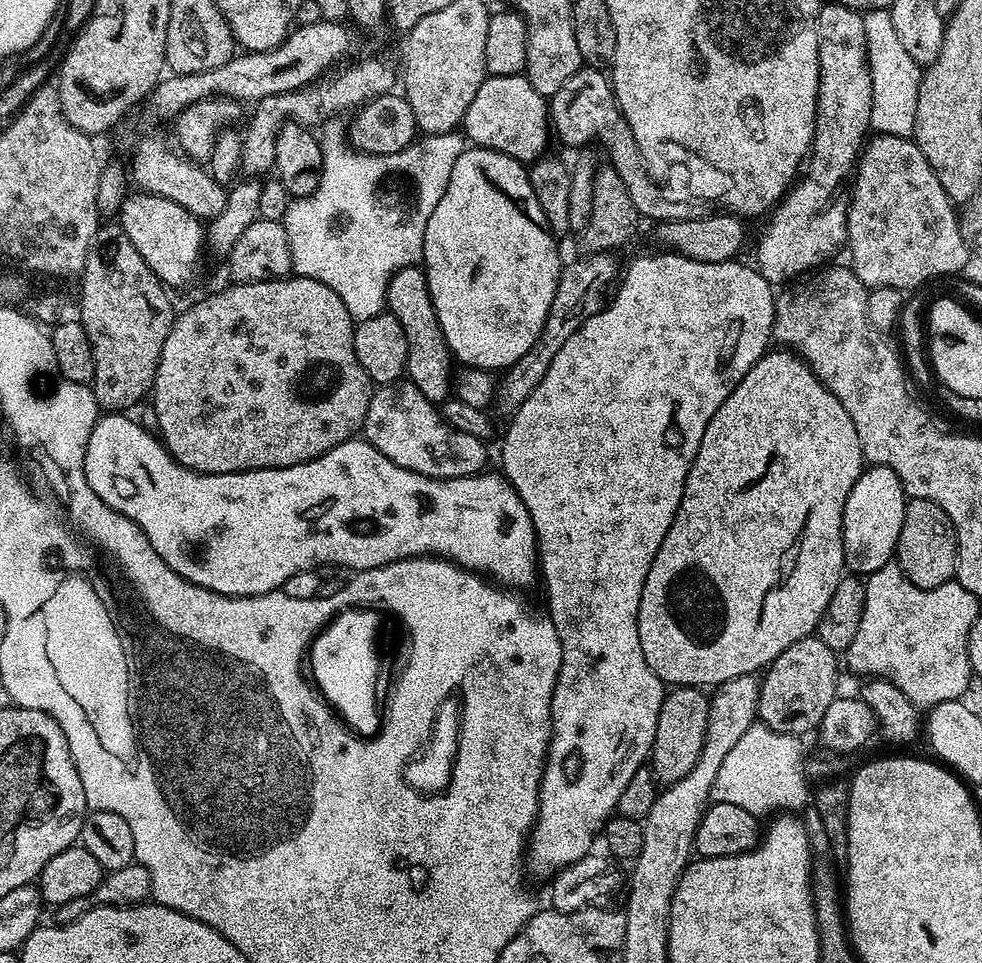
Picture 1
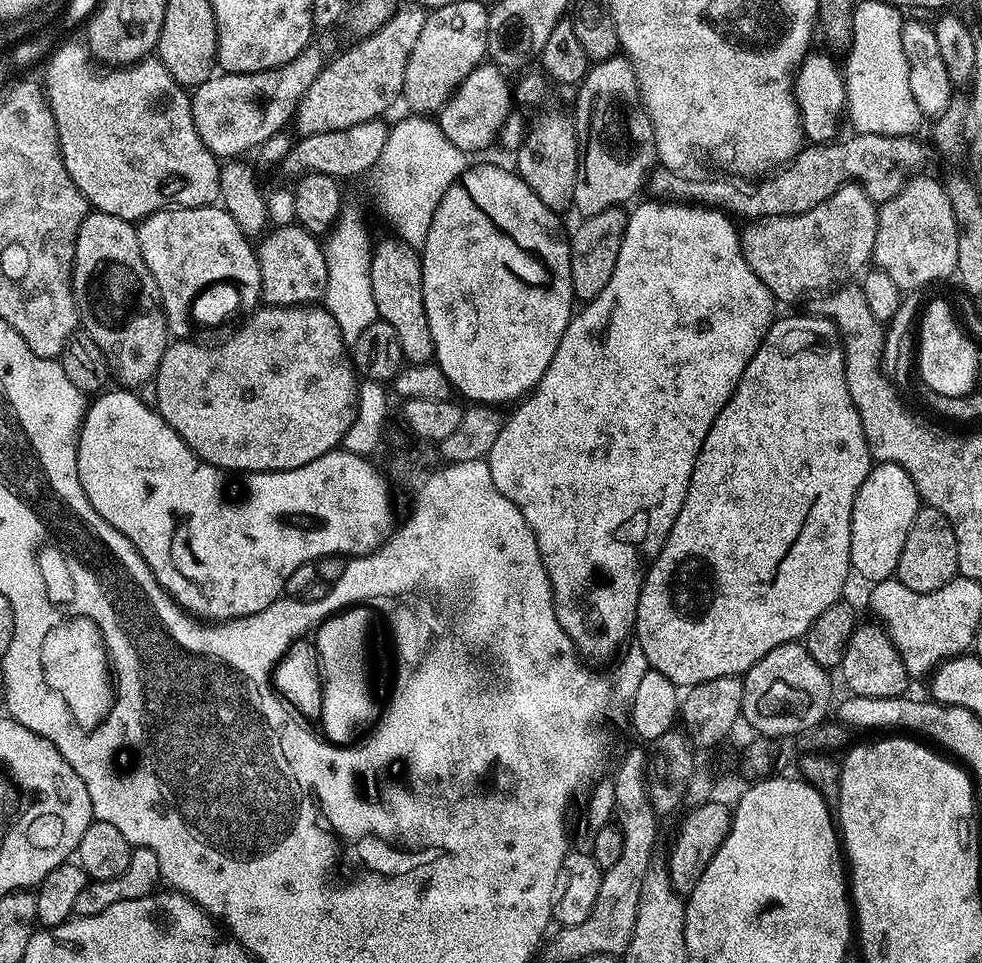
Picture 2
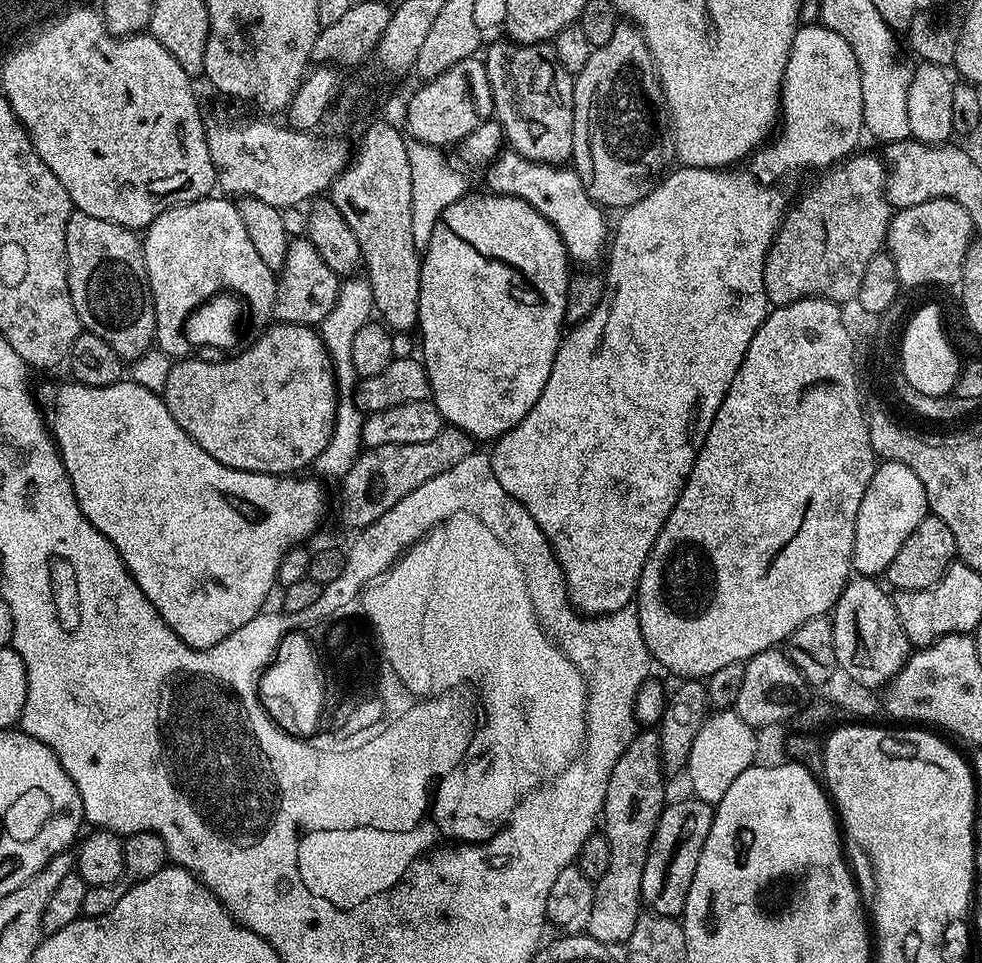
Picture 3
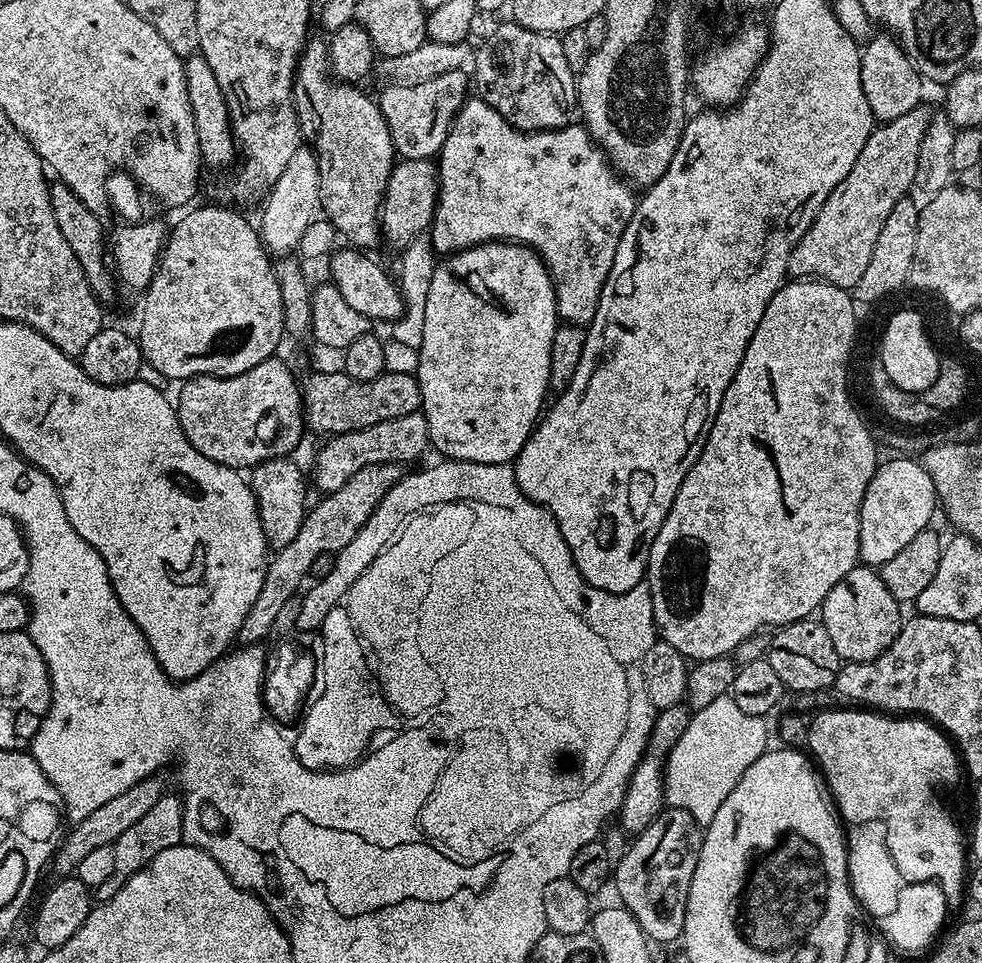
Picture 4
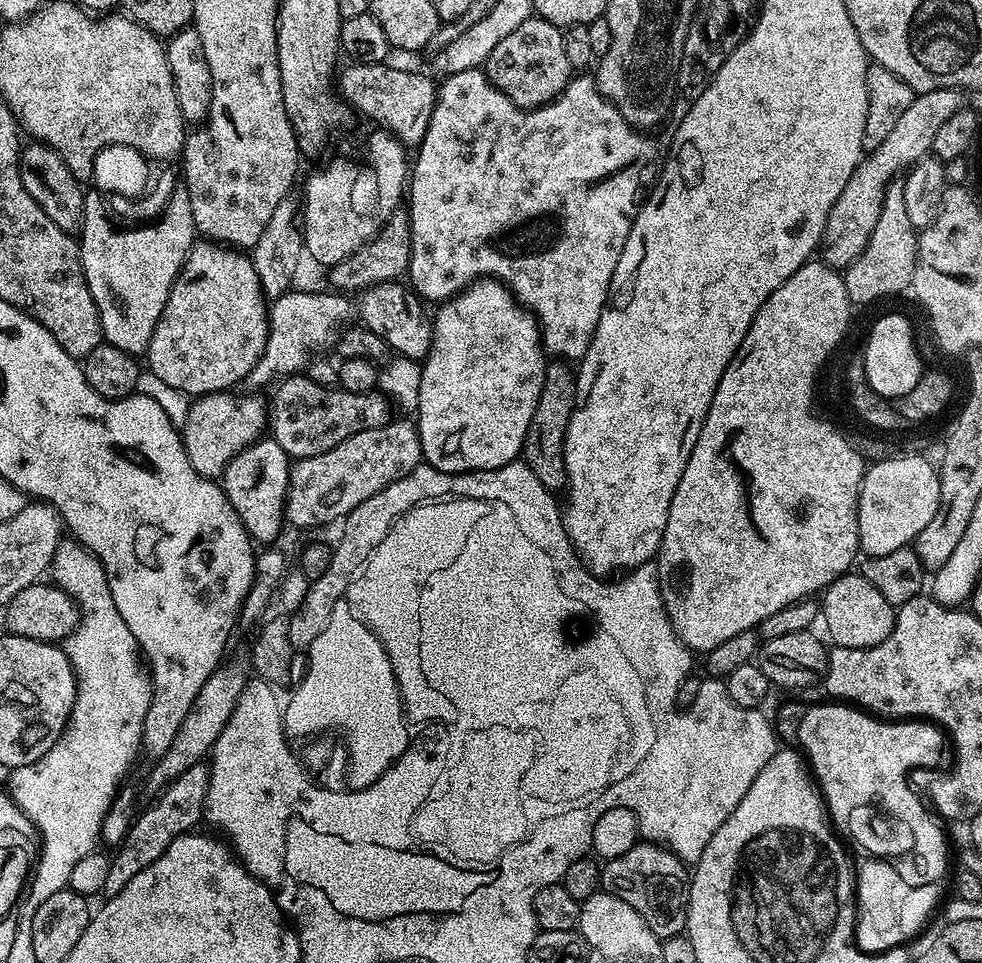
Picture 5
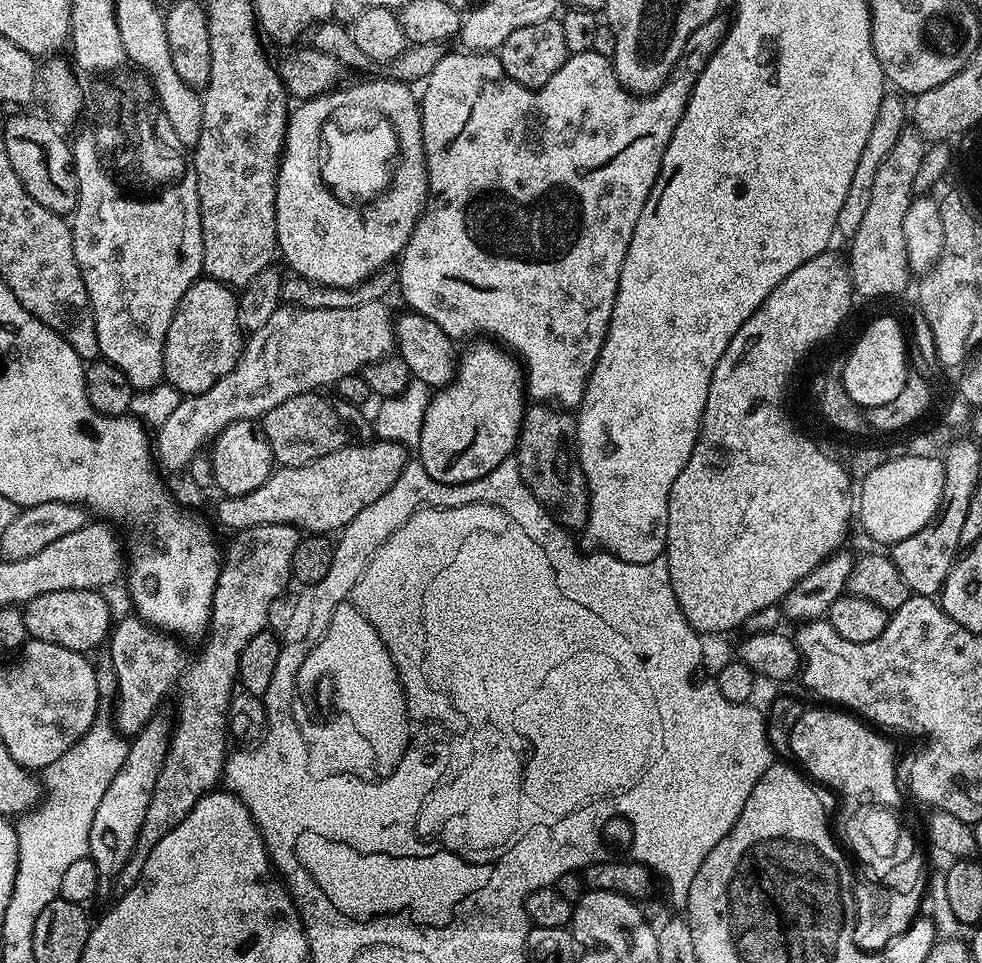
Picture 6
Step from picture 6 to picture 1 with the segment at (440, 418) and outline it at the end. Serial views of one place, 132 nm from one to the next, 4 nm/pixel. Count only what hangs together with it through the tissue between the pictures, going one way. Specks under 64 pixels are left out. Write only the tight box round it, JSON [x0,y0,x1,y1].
[422,147,562,374]

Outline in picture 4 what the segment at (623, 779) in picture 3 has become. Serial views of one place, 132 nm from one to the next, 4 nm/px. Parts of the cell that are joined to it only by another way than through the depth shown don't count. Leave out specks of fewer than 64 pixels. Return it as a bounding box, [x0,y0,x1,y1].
[604,702,691,860]

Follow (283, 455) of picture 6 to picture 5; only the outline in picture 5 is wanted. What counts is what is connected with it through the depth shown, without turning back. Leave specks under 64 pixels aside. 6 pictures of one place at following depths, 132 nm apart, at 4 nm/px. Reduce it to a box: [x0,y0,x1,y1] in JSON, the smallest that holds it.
[270,374,393,461]

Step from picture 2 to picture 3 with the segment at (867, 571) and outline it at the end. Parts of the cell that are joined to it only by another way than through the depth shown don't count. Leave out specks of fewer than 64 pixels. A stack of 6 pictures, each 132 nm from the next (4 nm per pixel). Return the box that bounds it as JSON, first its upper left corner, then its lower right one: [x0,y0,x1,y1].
[852,460,929,578]

